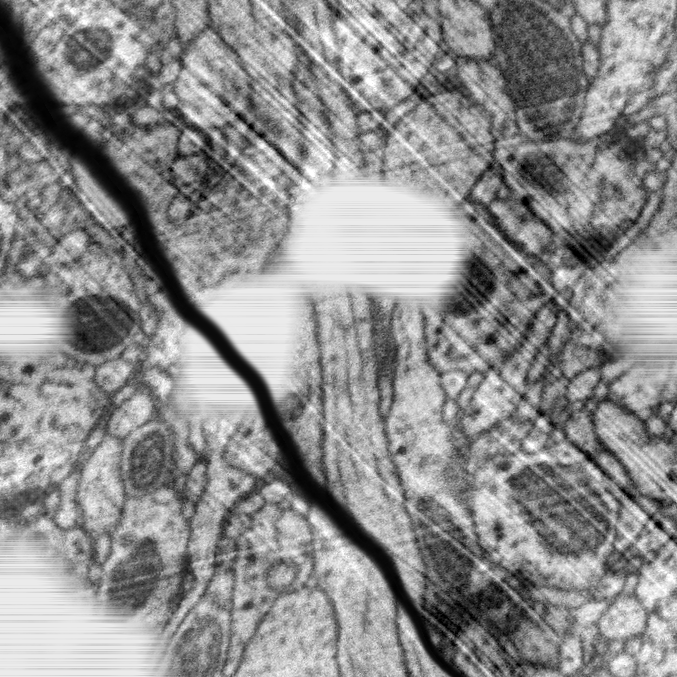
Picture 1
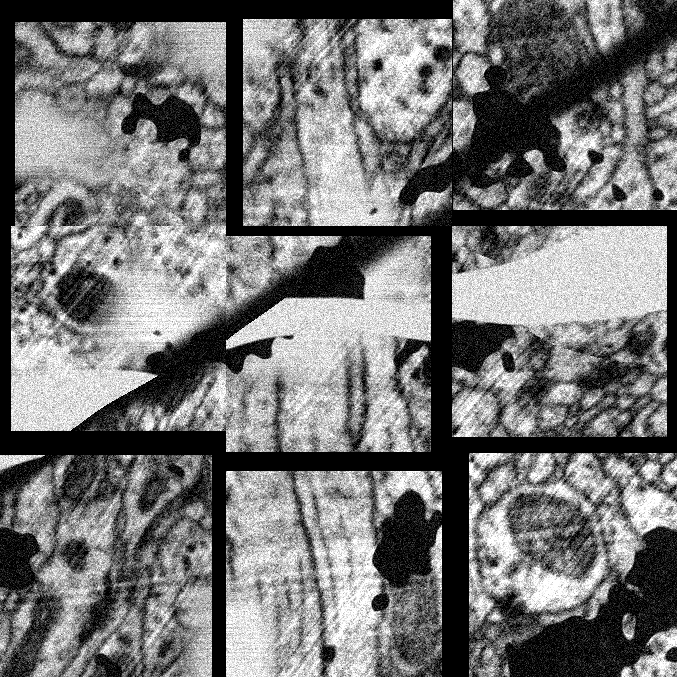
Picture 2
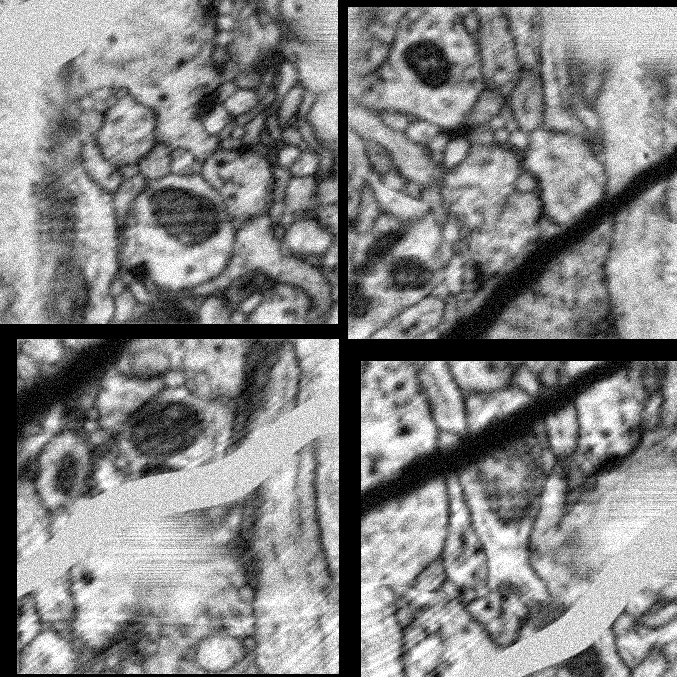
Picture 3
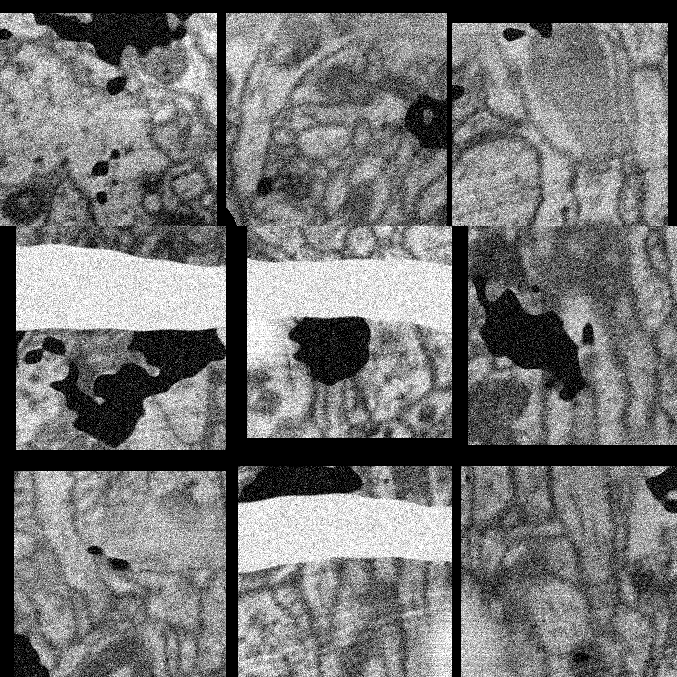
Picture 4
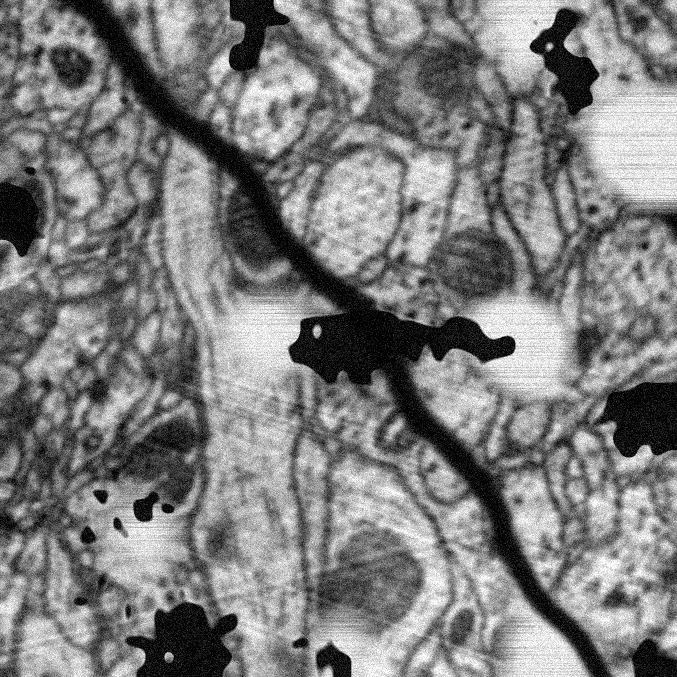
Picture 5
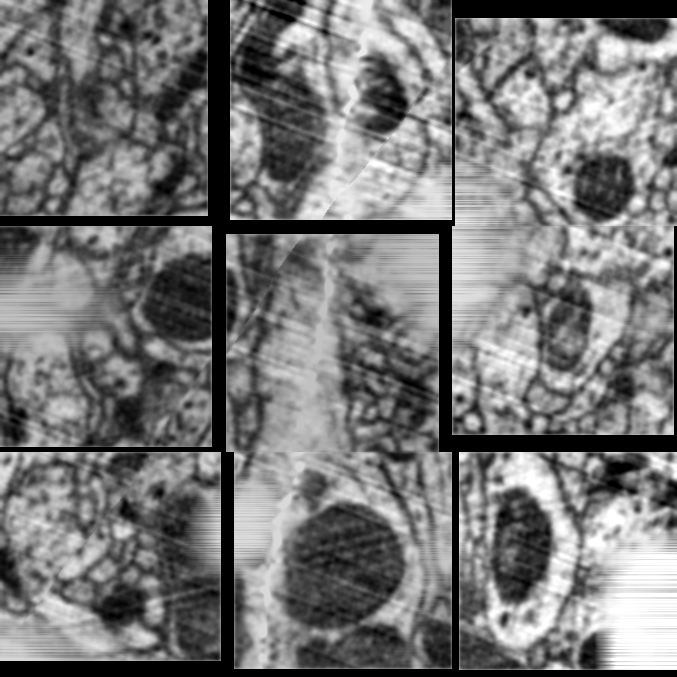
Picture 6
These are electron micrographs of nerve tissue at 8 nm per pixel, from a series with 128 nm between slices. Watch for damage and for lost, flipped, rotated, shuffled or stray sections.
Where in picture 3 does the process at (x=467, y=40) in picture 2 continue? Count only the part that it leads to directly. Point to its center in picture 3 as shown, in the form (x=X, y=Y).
(x=448, y=406)

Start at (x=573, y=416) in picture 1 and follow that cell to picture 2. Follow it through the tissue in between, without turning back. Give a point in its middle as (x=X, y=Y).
(x=585, y=471)

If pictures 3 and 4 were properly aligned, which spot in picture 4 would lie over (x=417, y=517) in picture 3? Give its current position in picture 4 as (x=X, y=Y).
(x=509, y=193)

